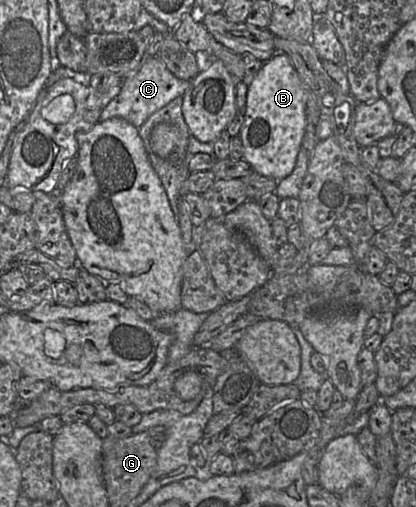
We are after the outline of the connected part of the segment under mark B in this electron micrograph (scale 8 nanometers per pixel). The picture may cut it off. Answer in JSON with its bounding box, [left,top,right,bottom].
[239,52,306,181]

